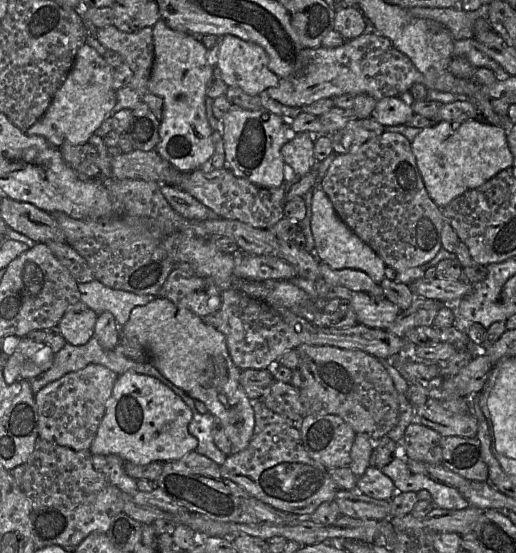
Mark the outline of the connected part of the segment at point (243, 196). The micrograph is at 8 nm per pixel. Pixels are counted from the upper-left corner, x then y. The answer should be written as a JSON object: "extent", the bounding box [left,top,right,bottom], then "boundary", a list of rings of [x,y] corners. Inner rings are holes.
{"extent":[176,164,286,229],"boundary":[[[210,164],[179,175],[176,185],[210,208],[219,218],[238,220],[255,228],[270,229],[284,217],[286,180],[279,187],[266,188],[236,177],[227,167],[211,169]]]}

